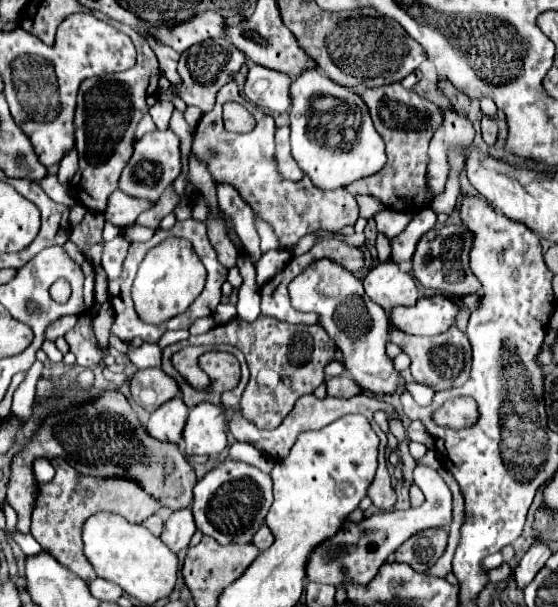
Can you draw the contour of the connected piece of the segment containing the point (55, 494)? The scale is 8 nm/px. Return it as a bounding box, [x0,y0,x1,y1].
[31,458,161,582]

